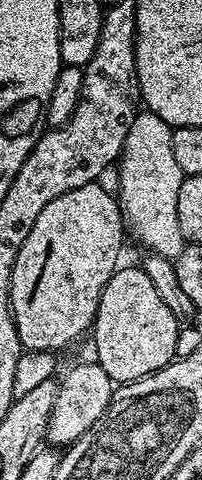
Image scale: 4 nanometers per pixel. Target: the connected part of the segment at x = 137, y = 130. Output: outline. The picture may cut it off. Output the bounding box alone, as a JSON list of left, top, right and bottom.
[117,108,184,259]

